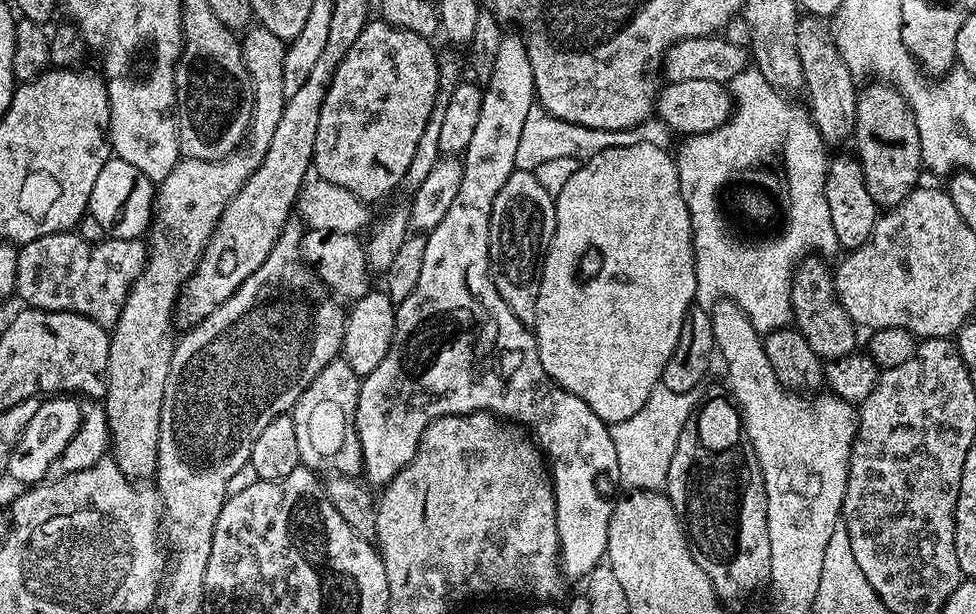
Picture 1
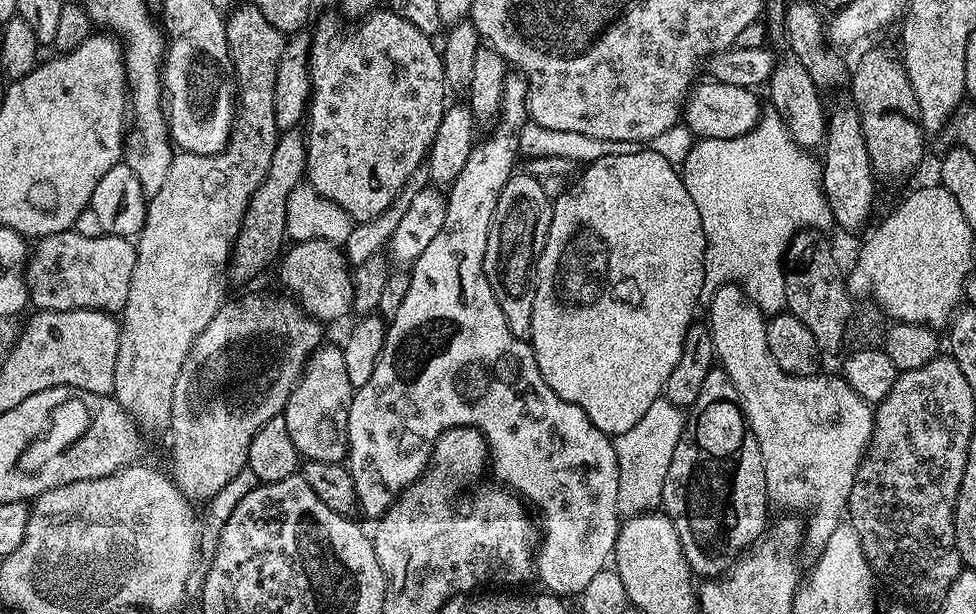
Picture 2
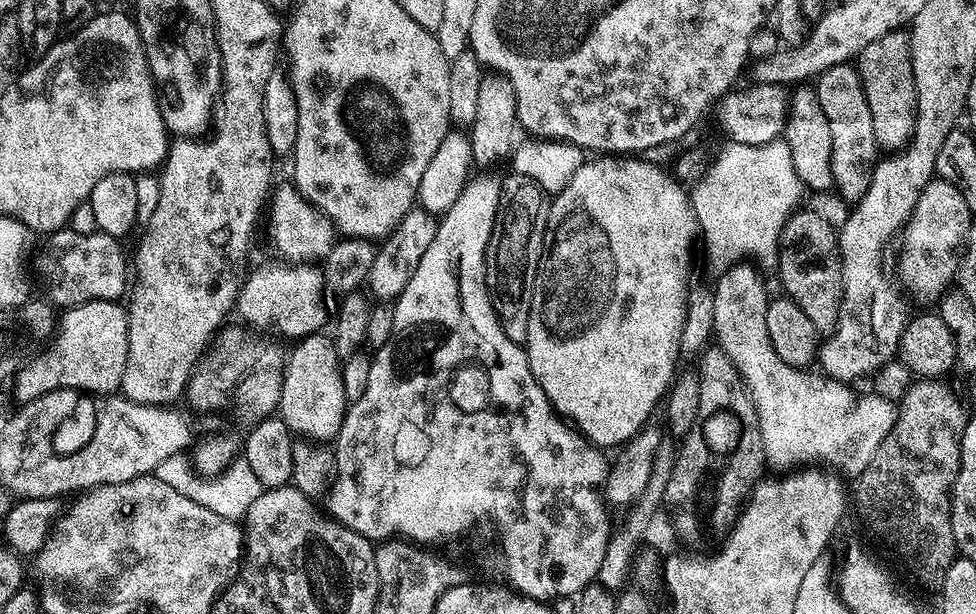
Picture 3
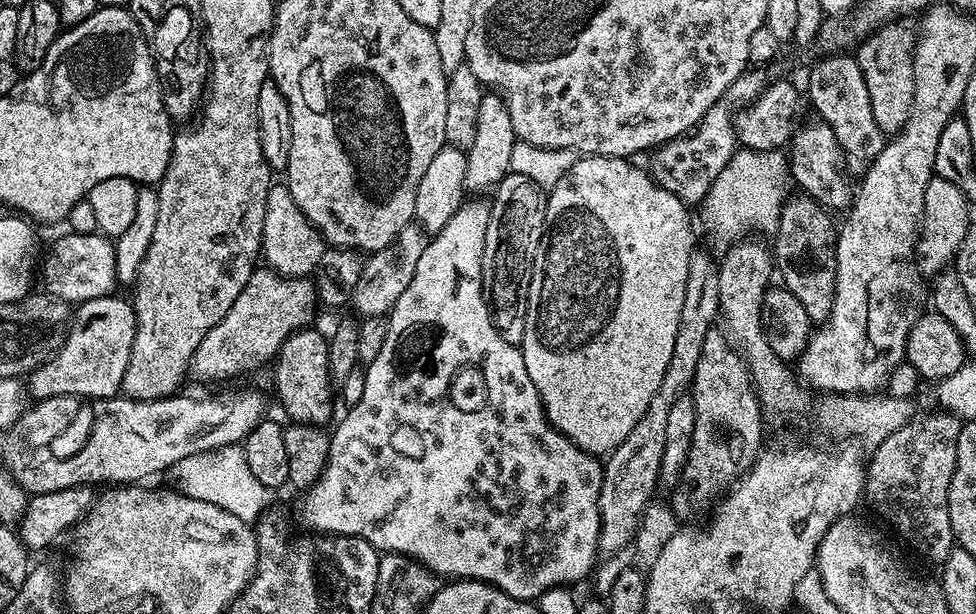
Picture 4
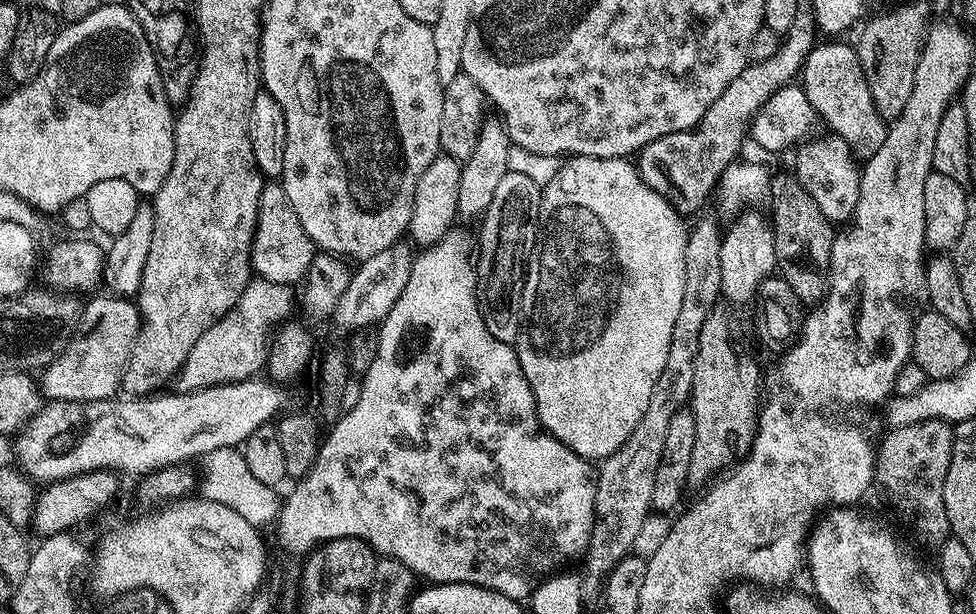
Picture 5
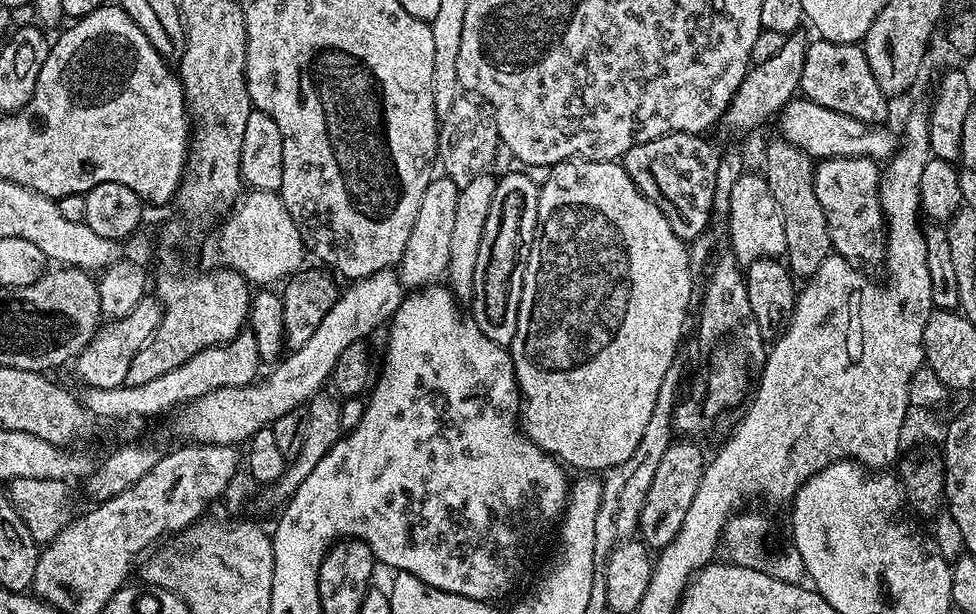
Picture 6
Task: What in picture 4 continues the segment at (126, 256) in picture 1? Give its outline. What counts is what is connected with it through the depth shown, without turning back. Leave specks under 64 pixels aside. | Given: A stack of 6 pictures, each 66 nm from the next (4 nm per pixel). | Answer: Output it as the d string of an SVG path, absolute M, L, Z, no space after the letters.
M71 230L65 231L65 236L60 236L48 248L44 256L44 288L43 291L53 300L63 300L69 306L85 304L87 300L102 298L113 295L117 291L118 281L116 278L116 253L115 243L103 234L91 232L90 234L78 234Z

